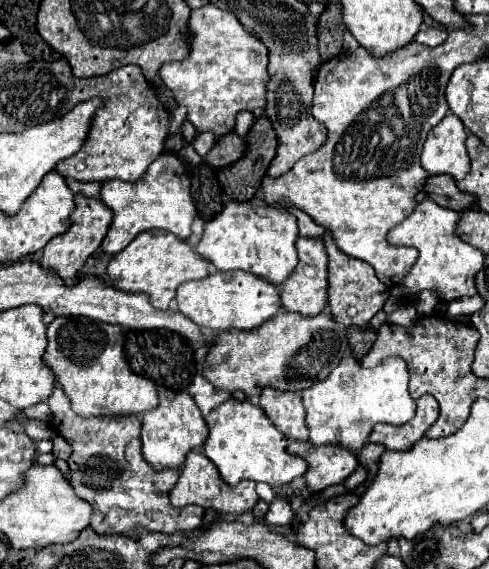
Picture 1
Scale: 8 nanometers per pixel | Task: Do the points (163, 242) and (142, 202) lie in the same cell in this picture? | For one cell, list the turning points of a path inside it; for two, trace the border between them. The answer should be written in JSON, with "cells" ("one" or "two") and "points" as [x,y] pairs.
{"cells":"two","points":[[112,257],[121,252],[121,250],[124,250],[141,232],[146,232],[147,230],[166,230],[181,240],[189,241]]}

